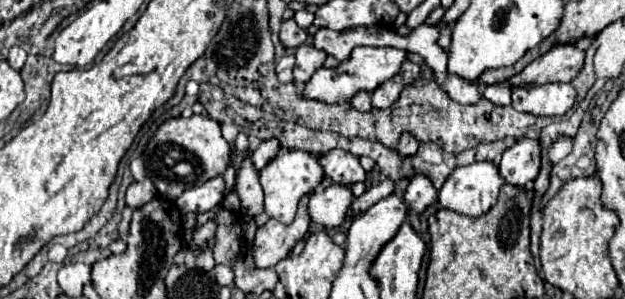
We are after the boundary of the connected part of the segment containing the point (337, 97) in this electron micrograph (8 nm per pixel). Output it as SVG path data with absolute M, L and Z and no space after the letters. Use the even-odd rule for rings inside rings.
M355 47L351 53L351 59L345 59L335 69L317 69L315 75L305 83L303 95L309 99L319 99L323 103L345 103L355 95L357 91L373 91L379 83L385 83L393 75L401 71L401 65L407 61L407 51L395 49L395 47Z

